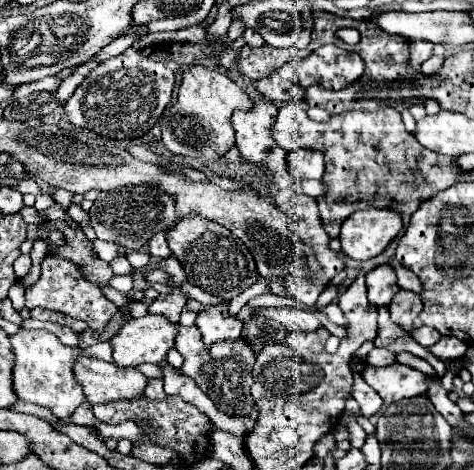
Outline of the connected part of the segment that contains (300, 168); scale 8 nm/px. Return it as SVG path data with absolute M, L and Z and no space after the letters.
M307 149L293 151L287 155L287 165L289 165L289 175L293 177L293 181L321 179L325 173L323 153L319 151L307 151Z

